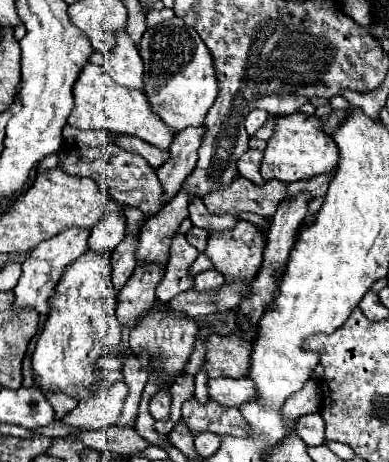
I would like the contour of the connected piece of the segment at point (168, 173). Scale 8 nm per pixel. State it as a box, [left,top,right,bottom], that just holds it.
[157,127,205,203]

